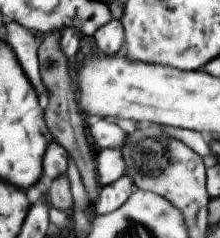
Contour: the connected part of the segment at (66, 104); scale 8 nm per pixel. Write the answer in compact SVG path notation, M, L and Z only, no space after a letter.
M49 30L49 33L38 35L39 40L37 52L39 52L39 78L43 82L42 86L46 91L43 110L45 110L45 122L49 122L49 130L53 132L53 142L57 142L59 146L65 150L68 158L73 160L75 168L79 172L81 183L85 188L85 193L89 196L89 203L92 203L99 194L100 186L97 184L97 176L95 174L95 161L93 151L90 150L85 136L83 136L83 126L81 126L81 118L79 116L78 104L75 102L72 83L69 78L69 66L71 61L63 56L61 48L59 48L59 30Z

